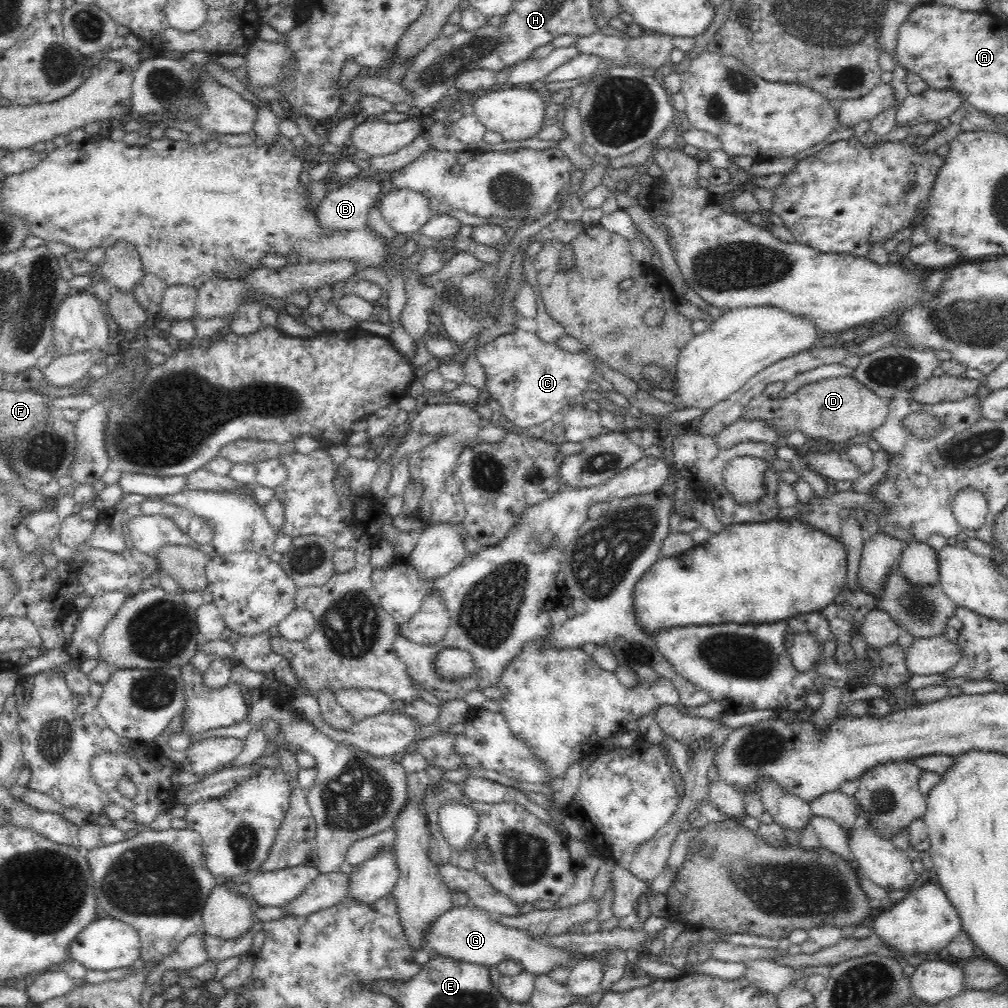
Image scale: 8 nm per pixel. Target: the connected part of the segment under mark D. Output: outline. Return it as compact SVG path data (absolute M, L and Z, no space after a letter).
M832 377L803 387L783 399L772 399L768 394L756 395L745 408L743 418L770 423L783 437L800 431L810 438L828 443L846 443L858 434L869 434L886 421L888 405L874 391L864 387L854 377Z

